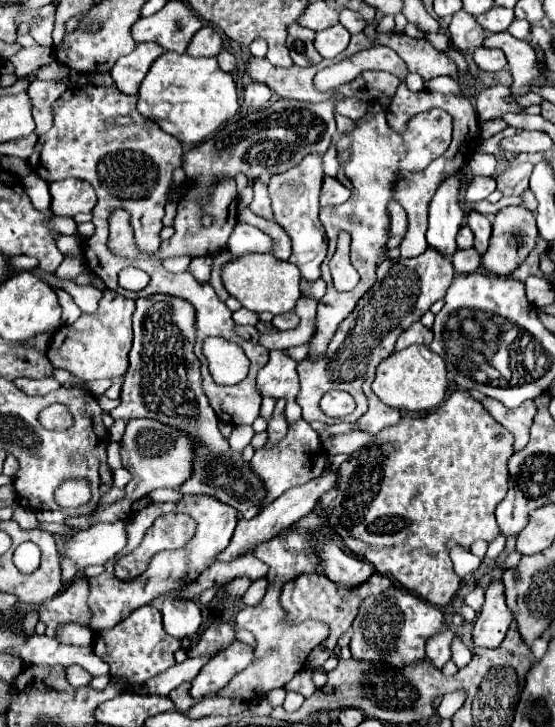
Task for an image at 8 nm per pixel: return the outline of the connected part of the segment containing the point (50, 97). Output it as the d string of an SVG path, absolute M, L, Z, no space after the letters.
M34 79L28 87L28 95L34 103L34 121L36 133L46 133L52 127L52 103L68 89L68 79L60 81L40 81Z

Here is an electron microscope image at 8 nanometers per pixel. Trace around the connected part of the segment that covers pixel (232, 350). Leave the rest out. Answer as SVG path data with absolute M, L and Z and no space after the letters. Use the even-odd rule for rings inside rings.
M206 337L202 353L208 361L208 371L218 385L234 385L248 373L248 357L242 347L222 337Z

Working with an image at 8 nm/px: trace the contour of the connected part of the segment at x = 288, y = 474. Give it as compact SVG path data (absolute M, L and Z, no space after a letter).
M302 421L288 427L286 437L278 445L256 449L256 453L250 461L254 473L260 475L260 479L264 481L264 485L268 489L268 497L264 499L264 505L268 505L272 499L280 497L286 489L296 487L298 483L306 483L306 481L320 477L324 463L326 463L326 453L322 451L318 435L312 431L310 425L304 425Z

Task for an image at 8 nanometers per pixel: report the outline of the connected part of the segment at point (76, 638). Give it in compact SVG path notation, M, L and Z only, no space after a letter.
M74 623L63 625L57 632L59 642L80 647L92 646L94 638L91 630Z

